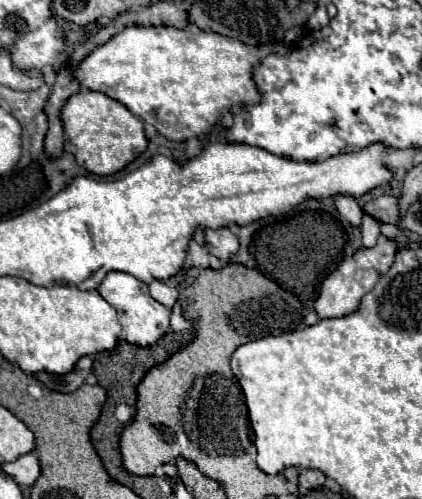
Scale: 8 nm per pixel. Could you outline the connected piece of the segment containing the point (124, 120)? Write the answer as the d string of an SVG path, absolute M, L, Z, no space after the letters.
M80 89L64 105L64 131L70 143L76 147L76 161L94 175L114 175L132 163L140 153L146 151L144 121L130 113L120 101L92 89Z

